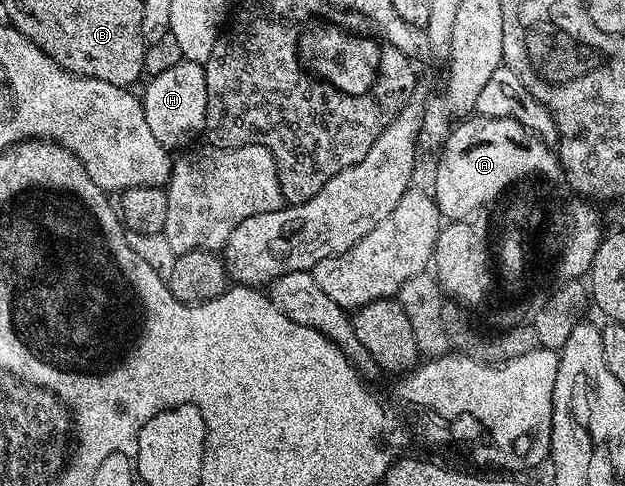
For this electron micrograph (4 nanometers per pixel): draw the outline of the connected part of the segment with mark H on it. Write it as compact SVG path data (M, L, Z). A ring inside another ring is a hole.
M180 61L177 67L151 77L141 95L145 121L157 141L168 149L181 147L203 133L208 110L208 88L202 62Z

